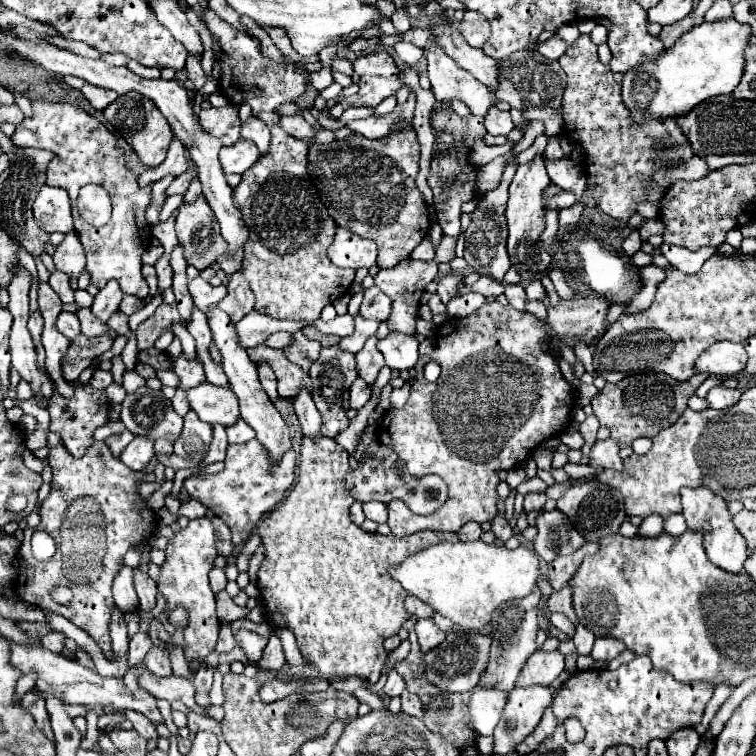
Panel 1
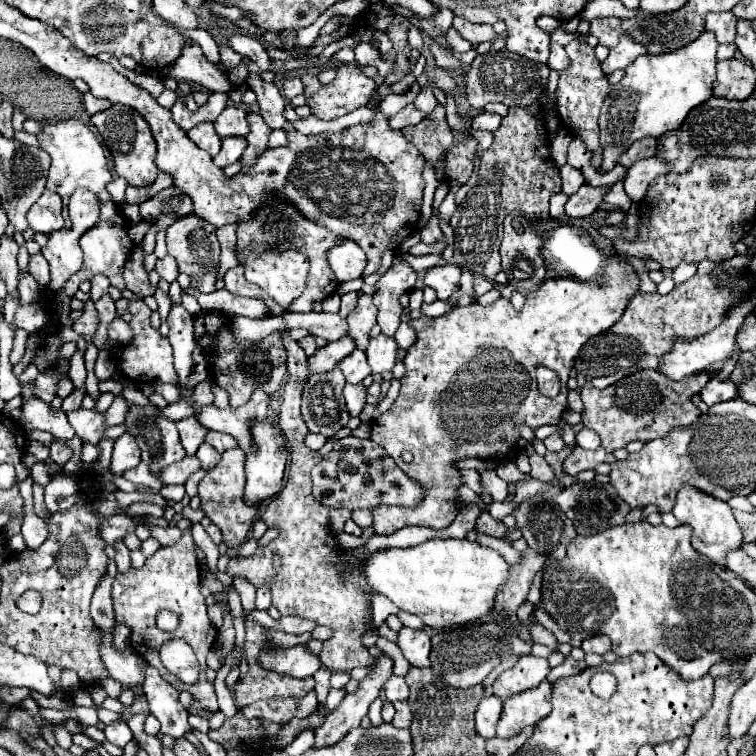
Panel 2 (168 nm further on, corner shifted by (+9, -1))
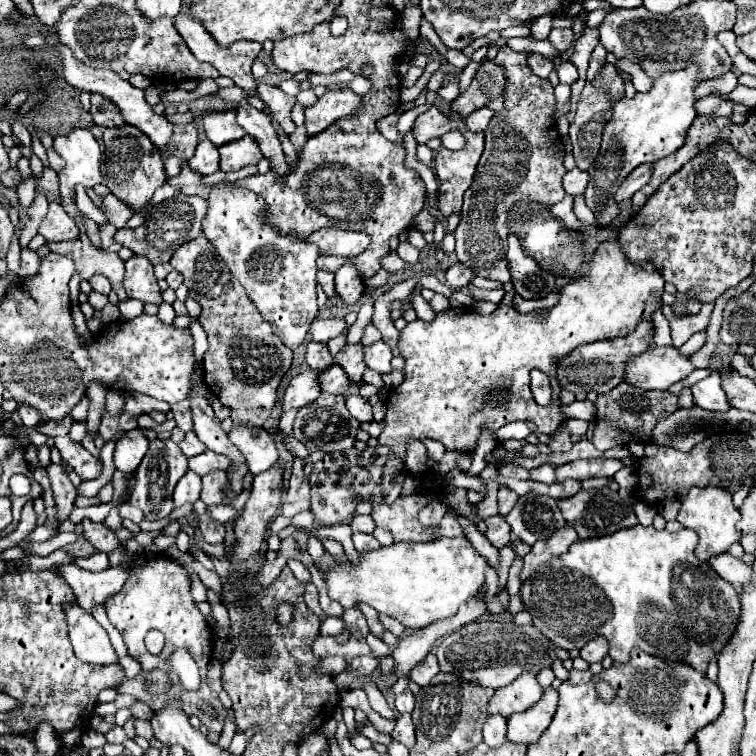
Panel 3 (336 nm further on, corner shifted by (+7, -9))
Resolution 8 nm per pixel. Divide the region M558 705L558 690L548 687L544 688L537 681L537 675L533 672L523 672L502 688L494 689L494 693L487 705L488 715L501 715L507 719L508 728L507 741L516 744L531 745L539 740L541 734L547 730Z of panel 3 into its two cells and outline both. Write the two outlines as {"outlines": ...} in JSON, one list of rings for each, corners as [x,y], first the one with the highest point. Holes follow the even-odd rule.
{"outlines":[[[[523,672],[502,688],[494,689],[487,705],[488,715],[501,715],[509,719],[511,715],[524,712],[542,698],[544,687],[537,681],[533,672]]],[[[552,687],[544,688],[539,702],[507,719],[507,741],[525,745],[537,742],[541,734],[551,725],[557,705],[558,690]]]]}

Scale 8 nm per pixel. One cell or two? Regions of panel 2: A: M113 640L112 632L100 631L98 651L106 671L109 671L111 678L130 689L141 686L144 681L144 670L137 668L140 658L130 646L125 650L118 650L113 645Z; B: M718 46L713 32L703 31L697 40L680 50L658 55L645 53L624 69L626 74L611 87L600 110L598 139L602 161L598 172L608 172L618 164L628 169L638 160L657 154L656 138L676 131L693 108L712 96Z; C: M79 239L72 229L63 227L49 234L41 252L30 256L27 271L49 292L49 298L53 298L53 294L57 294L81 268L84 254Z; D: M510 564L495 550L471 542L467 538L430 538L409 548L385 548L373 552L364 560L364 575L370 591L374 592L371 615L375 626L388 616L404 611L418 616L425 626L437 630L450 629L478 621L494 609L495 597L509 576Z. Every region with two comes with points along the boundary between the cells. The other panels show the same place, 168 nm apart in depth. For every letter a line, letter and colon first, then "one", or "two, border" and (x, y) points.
A: one
B: two, border (655, 138), (646, 136), (637, 139), (619, 157), (618, 163)
C: two, border (42, 251), (42, 255), (49, 268), (48, 282), (43, 288)
D: two, border (374, 593), (385, 595), (400, 610)

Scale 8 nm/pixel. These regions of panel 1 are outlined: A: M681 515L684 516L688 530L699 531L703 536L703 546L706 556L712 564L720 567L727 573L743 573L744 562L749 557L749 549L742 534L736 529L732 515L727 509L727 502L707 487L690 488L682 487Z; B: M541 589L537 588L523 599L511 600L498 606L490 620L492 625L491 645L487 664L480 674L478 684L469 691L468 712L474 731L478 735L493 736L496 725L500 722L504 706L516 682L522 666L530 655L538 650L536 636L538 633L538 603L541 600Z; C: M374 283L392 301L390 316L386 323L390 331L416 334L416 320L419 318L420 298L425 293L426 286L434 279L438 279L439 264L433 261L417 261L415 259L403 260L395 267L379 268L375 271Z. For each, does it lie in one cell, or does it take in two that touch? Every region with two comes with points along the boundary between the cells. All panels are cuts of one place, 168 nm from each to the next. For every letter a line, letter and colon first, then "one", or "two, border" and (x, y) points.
A: one
B: two, border (477, 686), (497, 689), (508, 696)
C: one

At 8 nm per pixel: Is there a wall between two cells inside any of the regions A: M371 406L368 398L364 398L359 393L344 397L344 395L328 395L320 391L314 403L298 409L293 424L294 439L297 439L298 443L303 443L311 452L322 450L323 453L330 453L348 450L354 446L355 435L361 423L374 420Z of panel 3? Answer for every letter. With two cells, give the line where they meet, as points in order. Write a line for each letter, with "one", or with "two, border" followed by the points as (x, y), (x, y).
A: two, border (346, 397), (346, 409), (360, 423)

